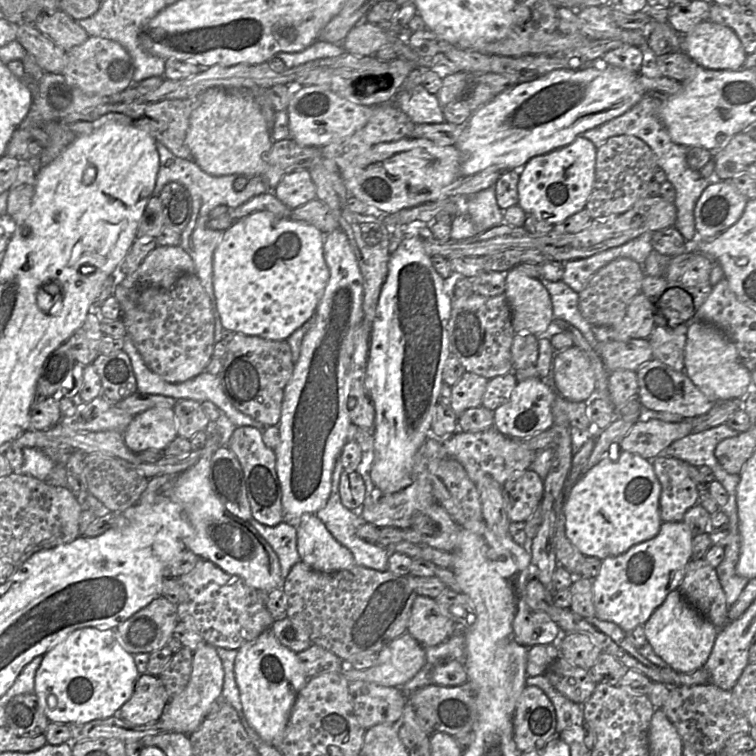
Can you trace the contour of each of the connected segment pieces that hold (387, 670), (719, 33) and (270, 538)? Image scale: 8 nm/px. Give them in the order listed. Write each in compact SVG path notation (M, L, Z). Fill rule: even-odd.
M406 631L378 653L373 667L356 670L343 662L341 673L348 682L365 681L384 687L400 687L411 680L425 663L425 648Z
M710 20L698 23L681 36L681 51L706 69L738 70L748 56L731 28Z
M254 518L249 521L254 529L266 540L279 559L281 577L284 580L291 568L300 561L297 551L296 526L281 522L276 526L267 526Z

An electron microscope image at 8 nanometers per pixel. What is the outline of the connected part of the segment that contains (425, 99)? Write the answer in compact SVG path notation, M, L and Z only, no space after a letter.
M422 85L410 90L401 89L393 98L392 103L403 111L414 124L441 124L446 122L437 97L429 93Z

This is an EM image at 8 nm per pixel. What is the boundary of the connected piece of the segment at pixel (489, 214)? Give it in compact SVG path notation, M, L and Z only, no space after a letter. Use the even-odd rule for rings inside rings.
M495 184L471 195L466 200L466 211L472 217L477 234L504 223L504 210L497 203Z

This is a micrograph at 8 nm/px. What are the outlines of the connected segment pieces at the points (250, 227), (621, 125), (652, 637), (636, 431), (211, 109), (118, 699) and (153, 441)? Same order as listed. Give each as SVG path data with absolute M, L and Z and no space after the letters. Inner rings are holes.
M267 211L256 212L233 223L213 254L213 289L224 329L273 341L287 340L308 322L317 309L330 279L324 257L325 235L316 227Z
M644 95L638 103L624 114L584 132L582 136L593 142L597 149L610 137L618 135L633 135L643 140L652 149L656 155L658 167L664 170L667 180L675 188L676 196L674 205L677 210L677 216L674 227L686 241L689 241L696 235L694 221L695 205L704 189L713 179L702 177L699 171L693 170L688 166L686 154L689 147L677 144L671 140L665 125L659 117L661 103L662 100L658 98Z
M678 589L668 593L643 626L647 642L654 652L670 668L682 673L689 673L704 666L719 630L689 604Z
M657 419L637 421L620 442L620 450L653 460L674 441L692 433L694 428L689 420L679 423L665 423Z
M225 88L208 89L201 95L201 103L191 113L185 142L191 159L202 171L215 177L262 175L265 156L273 145L270 127L254 95Z
M85 627L71 632L43 655L35 674L34 693L50 722L84 725L119 713L121 706L133 694L139 676L133 655L125 651L118 642L115 628L99 630L95 627ZM50 695L57 699L57 706L54 709L50 709L47 705Z
M165 407L151 408L134 416L123 433L126 446L135 454L146 450L164 451L177 436L177 419L174 409Z

